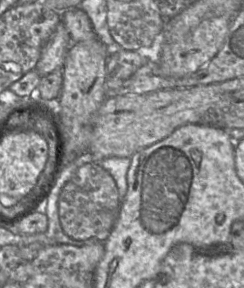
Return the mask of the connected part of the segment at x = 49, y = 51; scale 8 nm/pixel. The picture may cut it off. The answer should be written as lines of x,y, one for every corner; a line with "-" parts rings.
61,22
44,45
35,70
43,77
57,69
62,69
71,44
70,34

